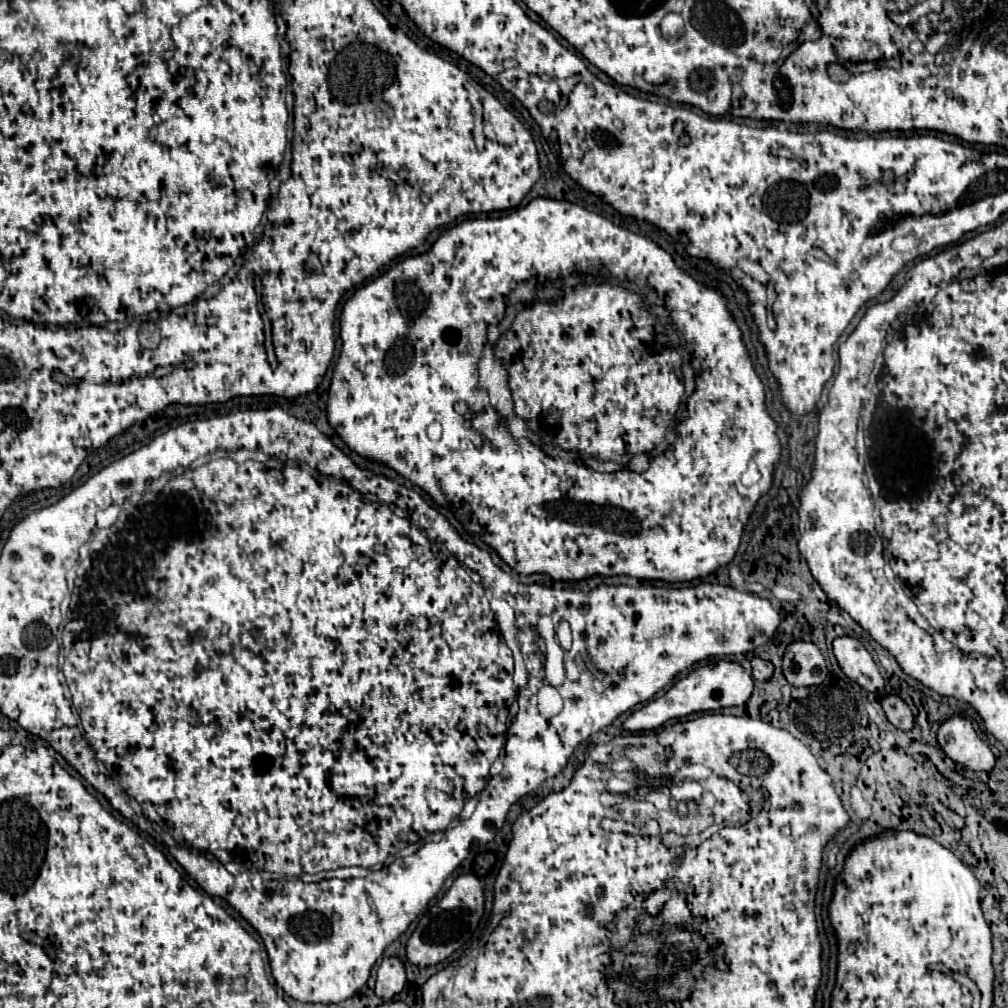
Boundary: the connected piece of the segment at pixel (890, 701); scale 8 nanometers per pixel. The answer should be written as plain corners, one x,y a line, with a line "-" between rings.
897,695
885,697
885,699
883,699
883,711
885,711
887,719
889,719
897,729
901,729
901,731
913,729
913,723
915,723
913,713
911,713
909,705
907,705
901,697
897,697

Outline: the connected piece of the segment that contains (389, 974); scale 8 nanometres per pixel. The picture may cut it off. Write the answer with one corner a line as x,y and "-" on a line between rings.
387,957
377,969
377,985
375,993
377,997
389,1001
393,995
401,993
405,985
405,967
397,957

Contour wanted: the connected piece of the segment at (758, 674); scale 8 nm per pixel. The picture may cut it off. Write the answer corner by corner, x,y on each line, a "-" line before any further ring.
753,657
751,659
751,665
753,665
753,677
757,681
771,679
771,675
773,675
773,663
771,661
765,661
761,657

